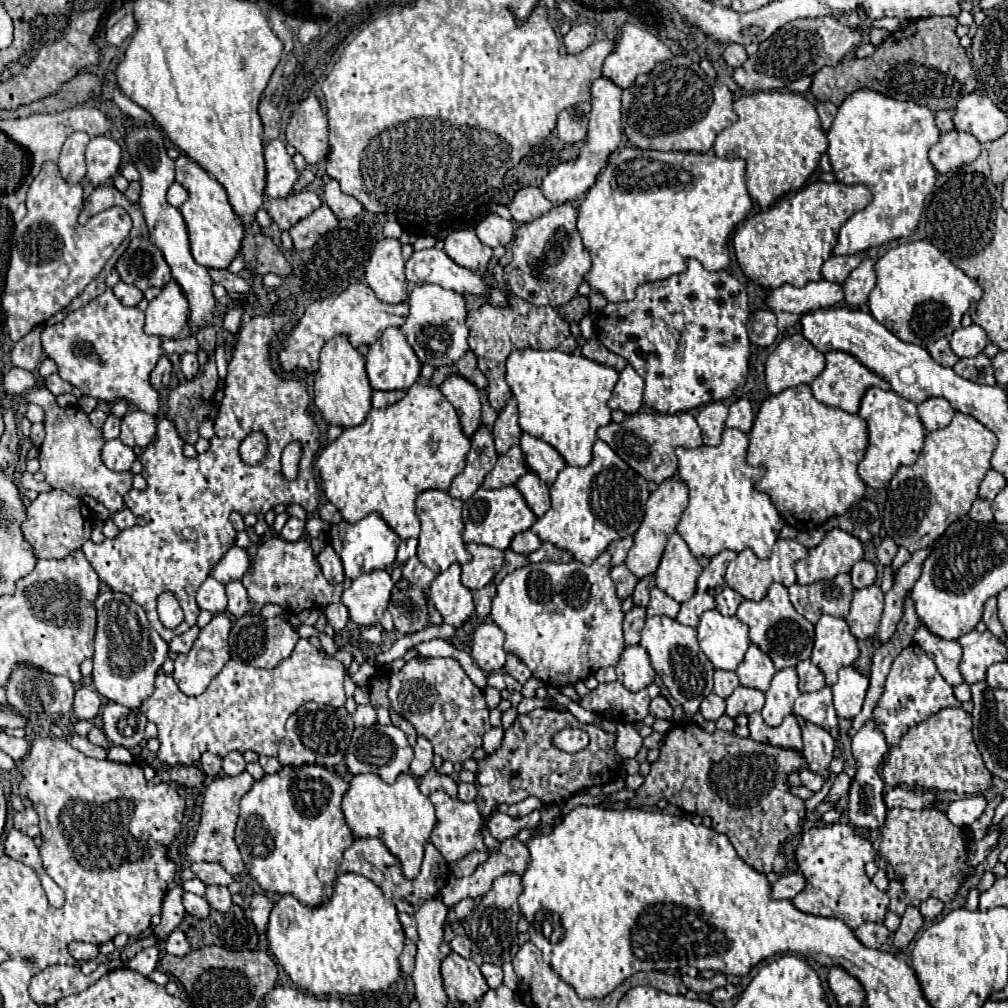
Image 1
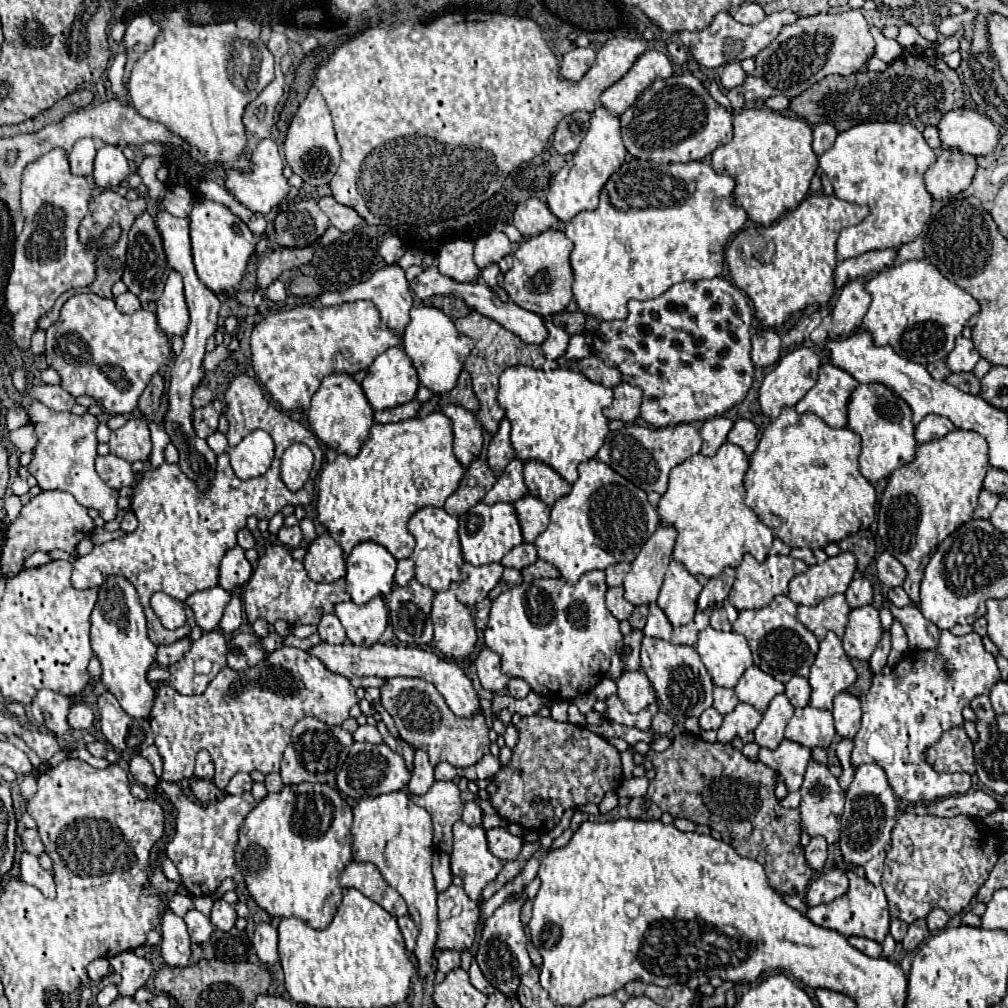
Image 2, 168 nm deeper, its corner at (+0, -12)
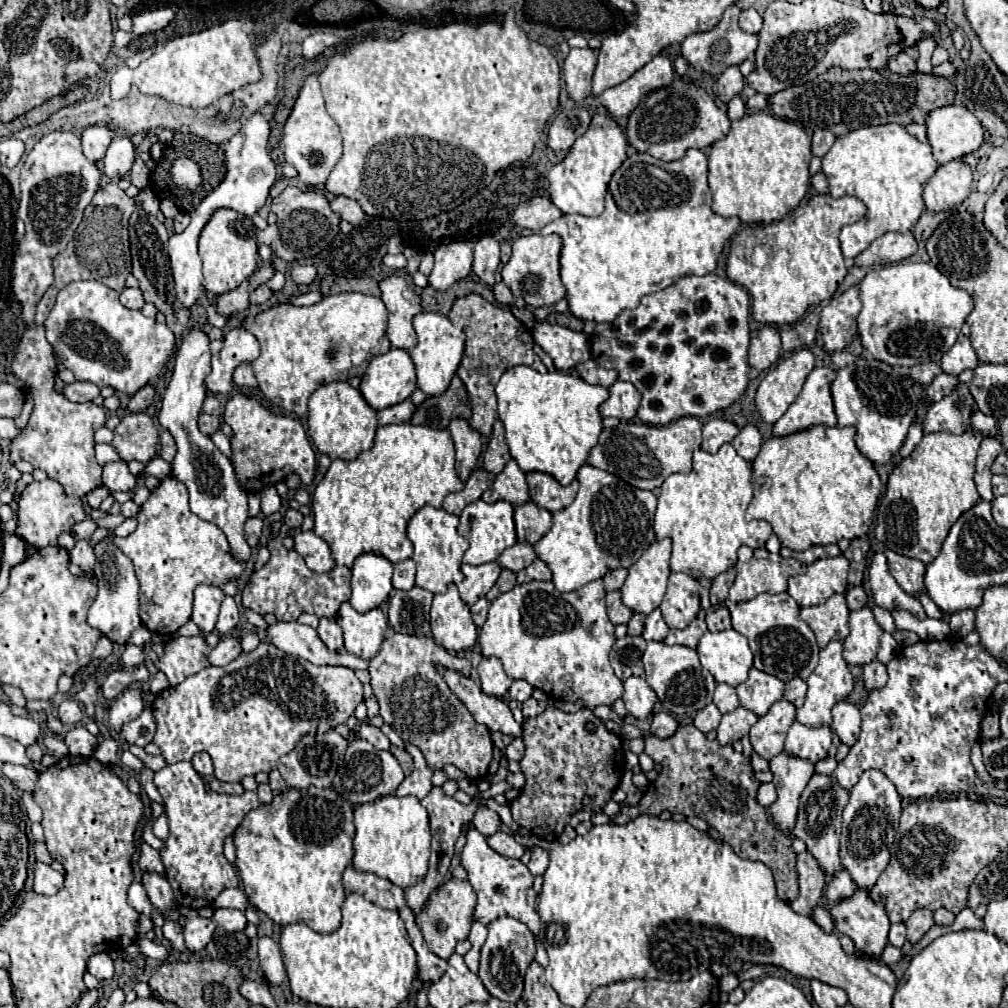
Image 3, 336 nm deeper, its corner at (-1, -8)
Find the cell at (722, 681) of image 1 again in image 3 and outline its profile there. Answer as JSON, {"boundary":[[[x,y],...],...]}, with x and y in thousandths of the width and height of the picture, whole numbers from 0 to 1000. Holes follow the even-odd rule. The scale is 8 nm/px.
{"boundary":[[[713,678],[711,684],[709,684],[709,689],[707,689],[707,697],[711,699],[711,703],[715,707],[723,707],[725,703],[731,703],[733,701],[733,693],[731,693],[729,682],[725,682],[721,678]]]}

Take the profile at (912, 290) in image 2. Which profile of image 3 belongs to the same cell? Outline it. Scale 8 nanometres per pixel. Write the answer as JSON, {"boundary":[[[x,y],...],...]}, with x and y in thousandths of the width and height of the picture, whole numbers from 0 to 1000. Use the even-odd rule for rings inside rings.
{"boundary":[[[886,261],[874,267],[866,267],[858,273],[852,287],[854,287],[852,295],[856,307],[850,314],[850,322],[852,322],[856,344],[868,356],[886,364],[906,364],[910,360],[922,360],[922,358],[932,360],[934,354],[949,338],[959,313],[965,309],[963,293],[955,287],[945,285],[941,277],[934,273],[930,265],[924,261]]]}

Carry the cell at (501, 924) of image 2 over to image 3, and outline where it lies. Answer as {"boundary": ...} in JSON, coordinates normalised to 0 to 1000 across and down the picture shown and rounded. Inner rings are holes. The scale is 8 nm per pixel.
{"boundary":[[[499,908],[499,910],[493,910],[491,914],[485,916],[483,934],[477,939],[475,969],[477,969],[479,977],[483,979],[483,983],[489,989],[493,989],[497,993],[513,995],[517,991],[517,985],[519,985],[519,969],[521,969],[521,963],[523,963],[523,959],[527,957],[529,951],[531,951],[531,928],[515,912],[505,910],[505,908]],[[515,926],[523,926],[523,941],[517,941],[513,938]]]}

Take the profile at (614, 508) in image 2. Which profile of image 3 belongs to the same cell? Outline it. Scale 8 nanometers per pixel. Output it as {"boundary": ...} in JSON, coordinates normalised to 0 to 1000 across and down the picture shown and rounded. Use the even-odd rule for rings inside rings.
{"boundary":[[[578,461],[572,469],[574,489],[570,497],[549,509],[547,525],[529,541],[533,553],[547,564],[555,586],[570,586],[612,563],[626,563],[650,537],[648,511],[652,493],[632,485],[608,469]]]}

